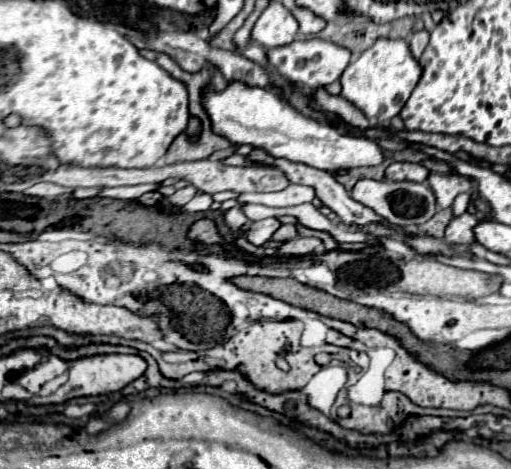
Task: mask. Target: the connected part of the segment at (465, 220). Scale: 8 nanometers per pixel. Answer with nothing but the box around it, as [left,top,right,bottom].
[445,213,481,247]

